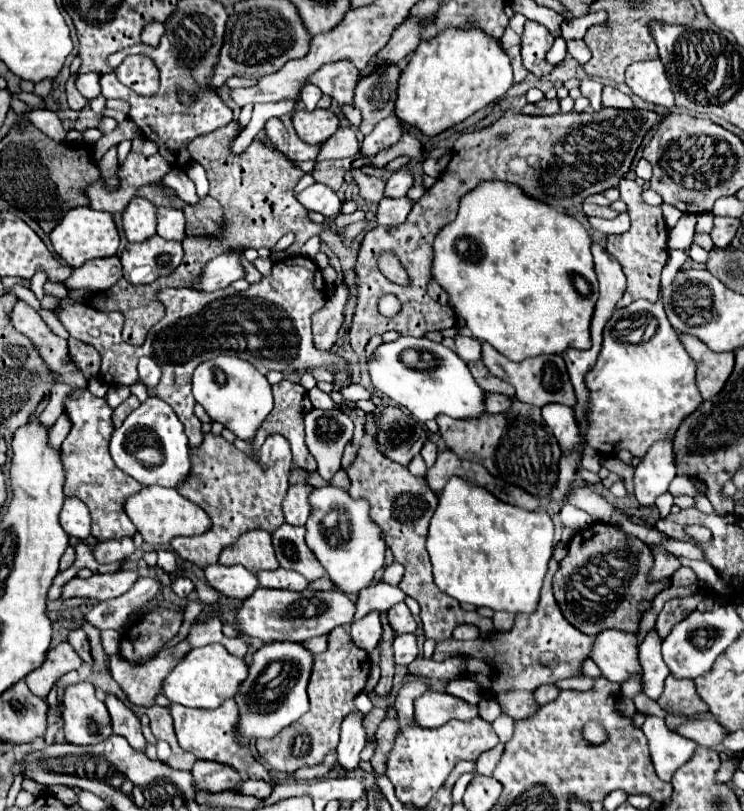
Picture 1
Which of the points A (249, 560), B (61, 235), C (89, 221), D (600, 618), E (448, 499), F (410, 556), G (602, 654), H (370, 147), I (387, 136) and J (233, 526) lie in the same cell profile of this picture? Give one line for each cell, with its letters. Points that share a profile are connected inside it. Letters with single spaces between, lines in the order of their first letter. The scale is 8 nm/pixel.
A
B C
D
E
F
G
H I
J

